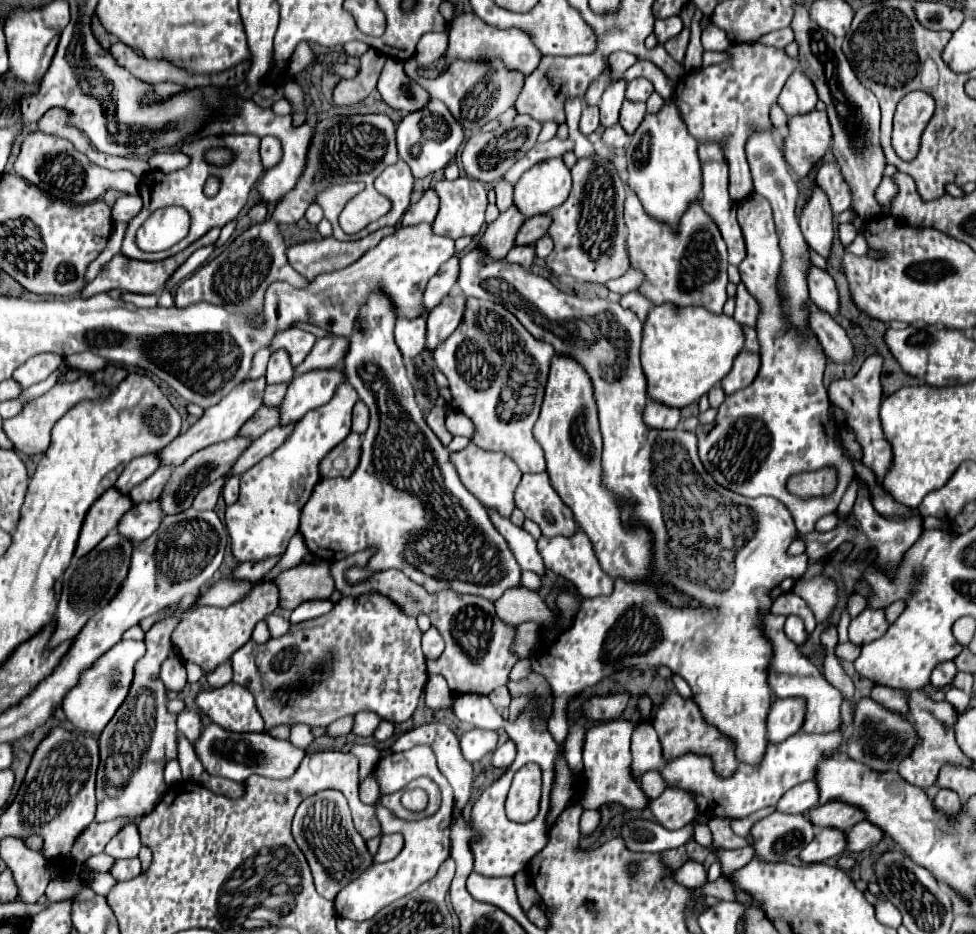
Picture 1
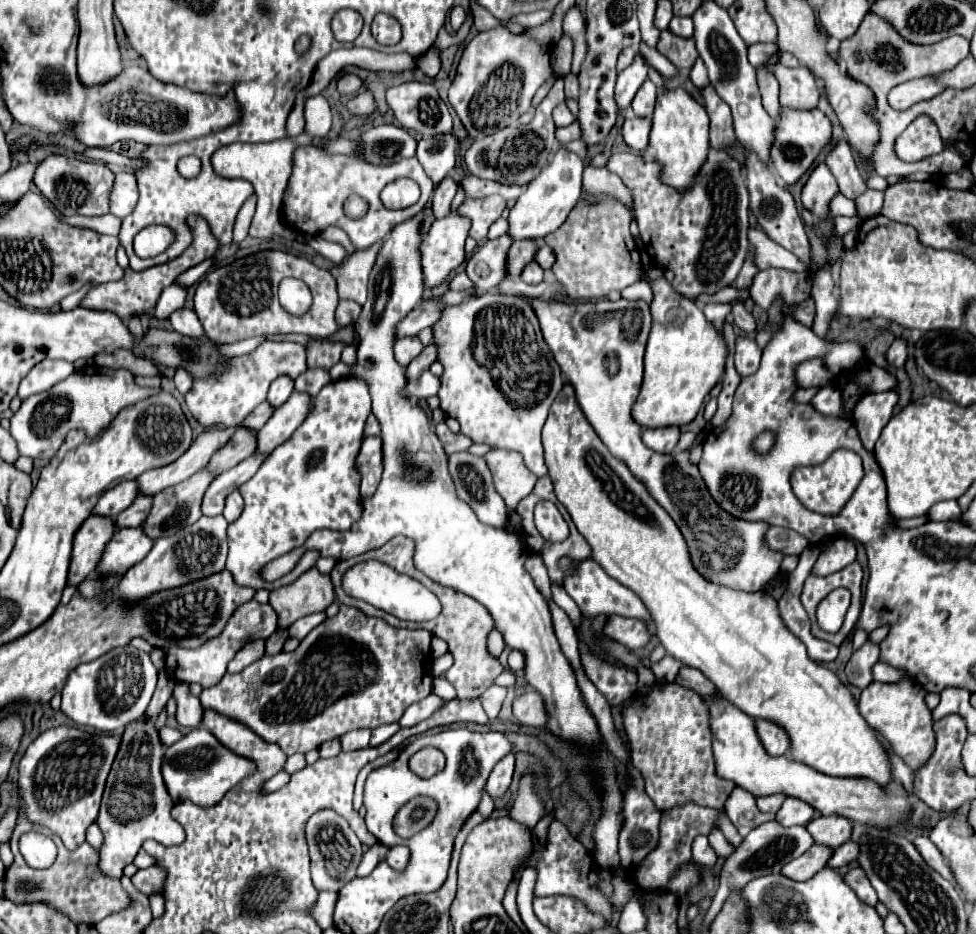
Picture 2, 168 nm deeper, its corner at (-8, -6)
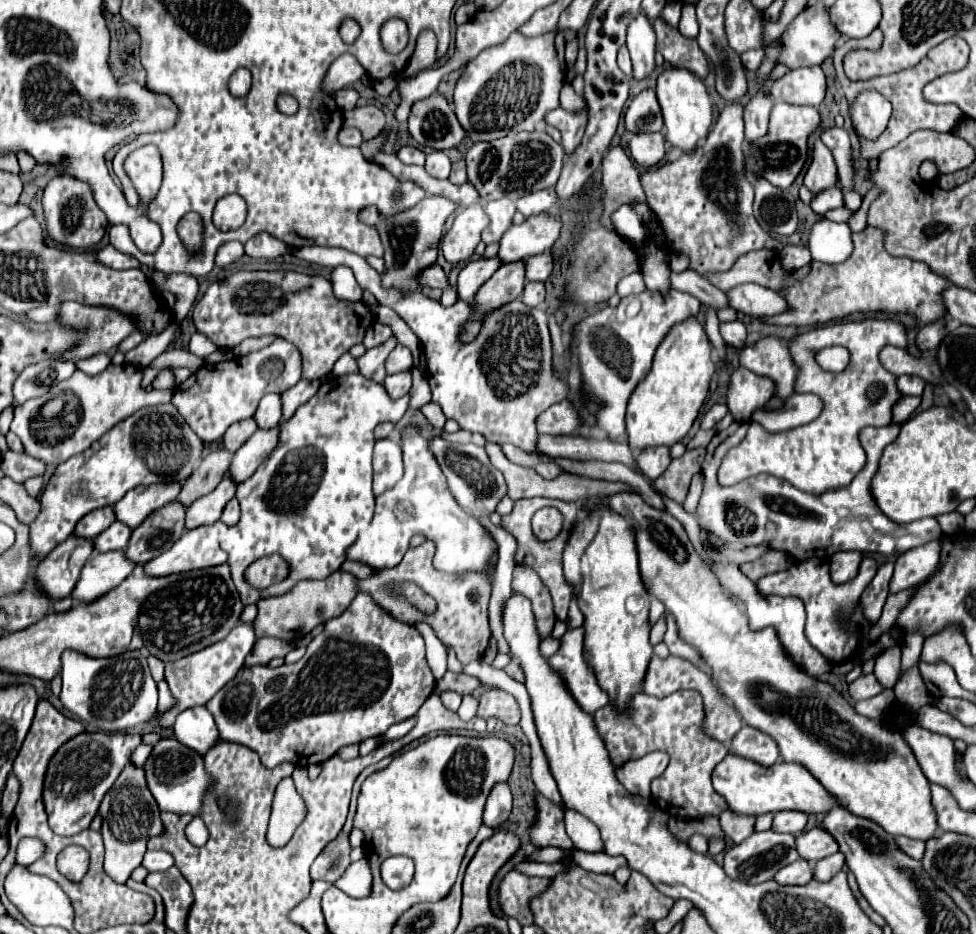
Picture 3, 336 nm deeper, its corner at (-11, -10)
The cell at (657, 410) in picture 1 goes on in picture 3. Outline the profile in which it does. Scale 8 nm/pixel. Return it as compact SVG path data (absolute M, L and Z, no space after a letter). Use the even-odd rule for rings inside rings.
M647 447L637 455L637 467L639 471L649 479L655 481L671 463L671 455L669 455L669 447Z

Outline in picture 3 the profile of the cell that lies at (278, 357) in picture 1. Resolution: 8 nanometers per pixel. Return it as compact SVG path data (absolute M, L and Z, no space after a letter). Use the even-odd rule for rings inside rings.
M269 393L261 399L255 421L259 427L275 427L281 421L281 395L279 393Z

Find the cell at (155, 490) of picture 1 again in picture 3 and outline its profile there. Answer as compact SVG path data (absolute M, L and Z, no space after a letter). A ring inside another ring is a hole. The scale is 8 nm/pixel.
M115 521L113 525L109 525L103 533L99 533L93 539L95 545L95 553L105 553L105 551L115 551L115 549L125 549L131 537L131 527L127 527L125 523Z

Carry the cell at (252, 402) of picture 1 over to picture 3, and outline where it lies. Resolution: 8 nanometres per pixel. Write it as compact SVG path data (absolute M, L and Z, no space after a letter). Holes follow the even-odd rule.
M171 481L171 483L135 487L119 503L115 503L115 515L129 527L137 527L139 523L145 521L149 513L175 499L181 491L181 485L183 483L179 481Z

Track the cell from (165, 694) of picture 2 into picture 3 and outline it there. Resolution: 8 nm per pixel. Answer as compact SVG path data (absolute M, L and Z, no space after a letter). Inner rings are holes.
M81 733L69 739L49 761L45 783L43 783L43 803L49 815L49 827L53 833L71 837L89 829L93 817L97 815L103 795L111 789L131 753L143 743L143 735L131 733Z

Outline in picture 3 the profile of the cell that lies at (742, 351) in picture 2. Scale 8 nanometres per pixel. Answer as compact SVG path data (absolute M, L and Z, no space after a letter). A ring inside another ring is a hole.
M733 321L733 323L721 323L719 325L721 335L725 339L725 343L741 349L745 347L745 325L741 321Z

